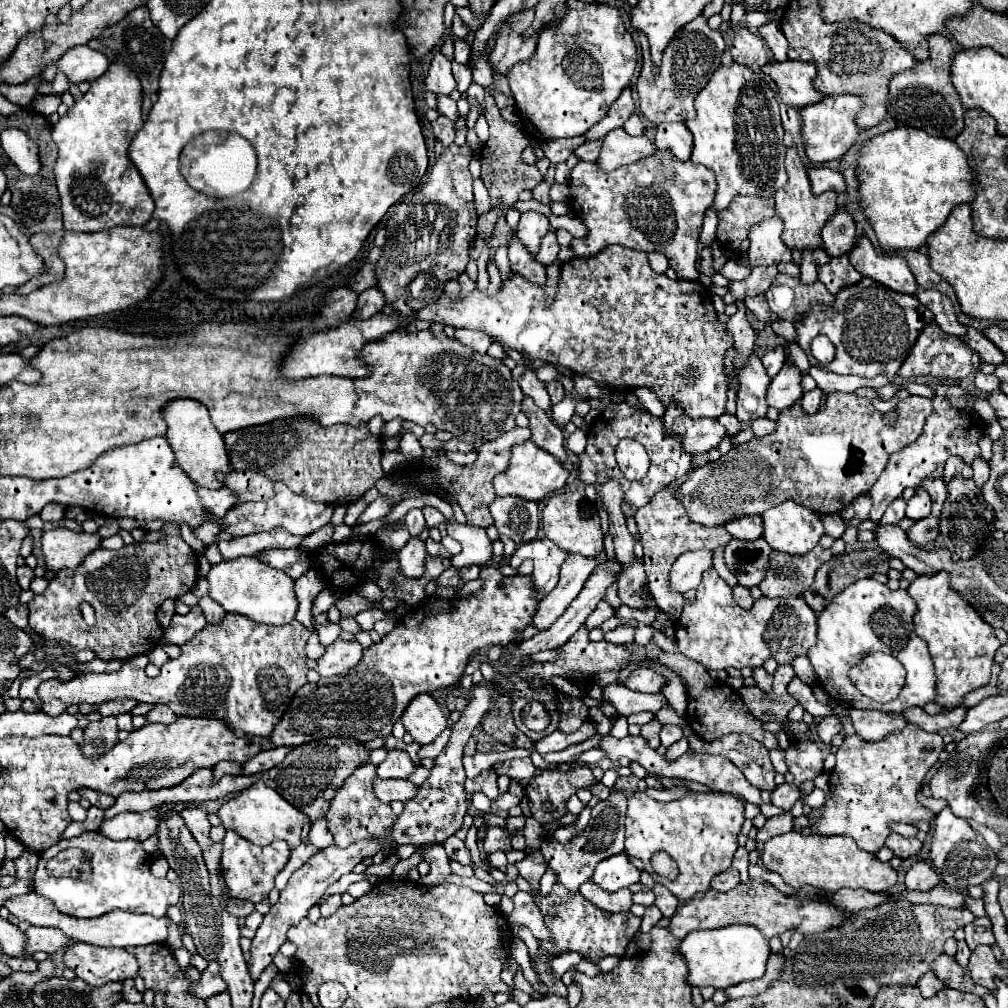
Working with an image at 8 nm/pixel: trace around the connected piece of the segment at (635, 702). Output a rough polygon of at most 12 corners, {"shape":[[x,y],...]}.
{"shape":[[609,683],[603,697],[621,715],[657,713],[667,699]]}

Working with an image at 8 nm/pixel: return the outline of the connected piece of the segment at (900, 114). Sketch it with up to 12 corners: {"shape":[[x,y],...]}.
{"shape":[[929,39],[929,63],[891,79],[899,125],[955,139],[965,109],[951,83],[955,49]]}

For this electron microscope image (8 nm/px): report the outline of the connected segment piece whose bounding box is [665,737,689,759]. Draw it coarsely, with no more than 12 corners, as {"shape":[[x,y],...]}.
{"shape":[[683,737],[671,745],[665,753],[669,759],[679,759],[689,749],[687,739]]}

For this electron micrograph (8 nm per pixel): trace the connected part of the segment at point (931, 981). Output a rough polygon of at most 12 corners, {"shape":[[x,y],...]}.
{"shape":[[933,971],[917,983],[923,997],[933,997],[945,989]]}

